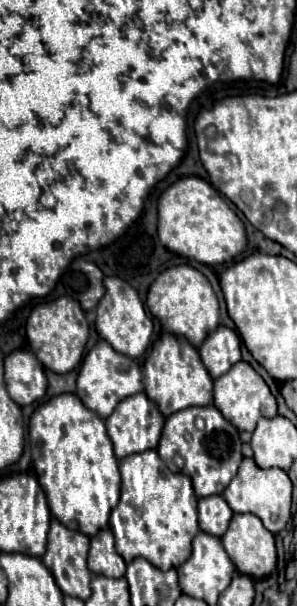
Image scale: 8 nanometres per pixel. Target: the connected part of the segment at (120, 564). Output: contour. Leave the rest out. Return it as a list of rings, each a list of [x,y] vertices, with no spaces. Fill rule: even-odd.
[[[108,528],[100,530],[96,536],[90,538],[88,568],[94,574],[104,574],[104,576],[110,576],[110,578],[124,576],[126,562],[116,552],[114,536],[112,536],[112,532]]]

